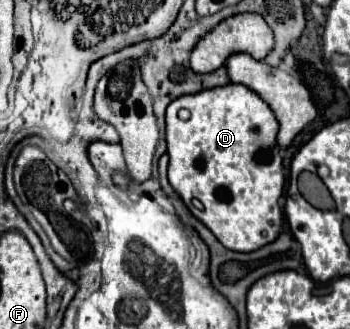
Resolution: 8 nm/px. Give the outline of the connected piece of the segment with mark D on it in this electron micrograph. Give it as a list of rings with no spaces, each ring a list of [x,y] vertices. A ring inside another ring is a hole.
[[[223,85],[205,89],[195,95],[175,99],[167,107],[167,153],[169,153],[169,181],[183,197],[189,211],[205,223],[211,233],[231,251],[251,253],[267,243],[273,243],[283,227],[283,209],[279,199],[283,195],[285,175],[281,153],[277,149],[279,121],[269,105],[245,85]],[[187,109],[189,119],[179,119],[179,111]],[[193,199],[203,203],[203,211],[193,205]]]

